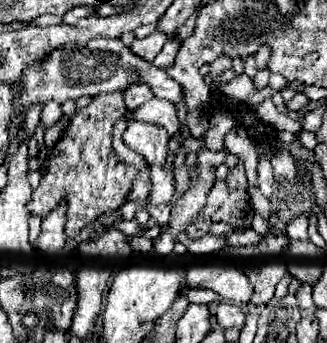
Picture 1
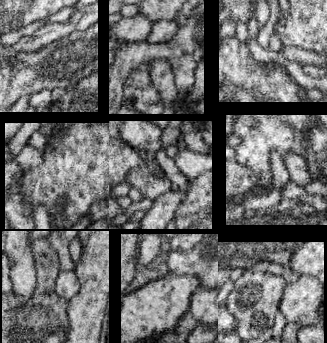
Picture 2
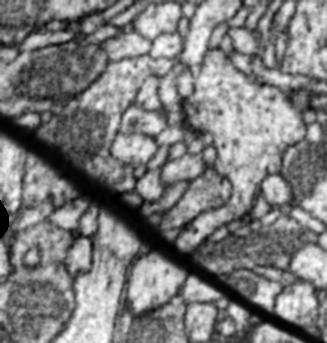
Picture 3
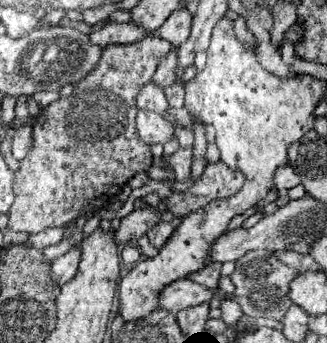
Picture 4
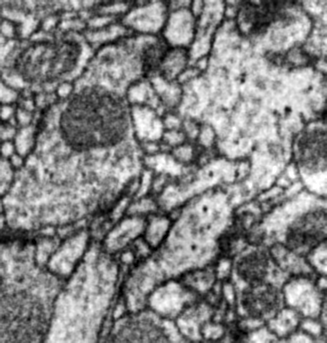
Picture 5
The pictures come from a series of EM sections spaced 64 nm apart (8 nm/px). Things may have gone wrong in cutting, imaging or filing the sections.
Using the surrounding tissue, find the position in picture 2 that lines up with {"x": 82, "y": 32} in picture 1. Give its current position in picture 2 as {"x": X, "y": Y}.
{"x": 77, "y": 24}

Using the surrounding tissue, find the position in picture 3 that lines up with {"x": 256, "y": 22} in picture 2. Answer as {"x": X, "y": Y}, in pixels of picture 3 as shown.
{"x": 245, "y": 48}

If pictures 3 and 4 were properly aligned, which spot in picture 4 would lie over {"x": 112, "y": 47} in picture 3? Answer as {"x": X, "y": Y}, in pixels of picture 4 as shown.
{"x": 120, "y": 35}

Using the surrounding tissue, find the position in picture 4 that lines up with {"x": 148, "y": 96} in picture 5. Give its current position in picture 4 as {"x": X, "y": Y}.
{"x": 150, "y": 97}

